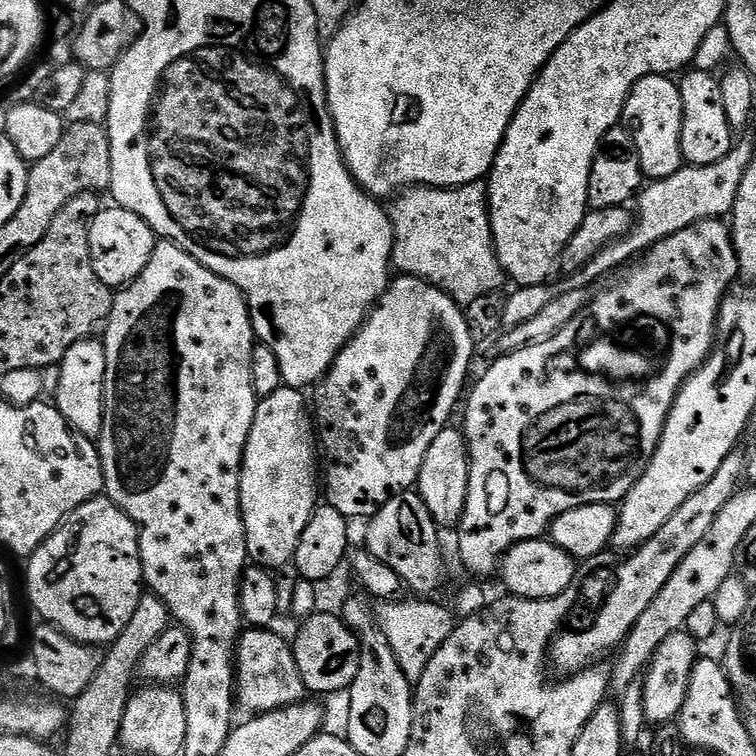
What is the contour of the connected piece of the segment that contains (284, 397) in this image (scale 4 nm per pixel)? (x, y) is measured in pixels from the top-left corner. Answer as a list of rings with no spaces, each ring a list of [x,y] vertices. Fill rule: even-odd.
[[[279,386],[268,397],[261,399],[256,405],[254,422],[250,430],[250,438],[246,442],[244,451],[244,465],[240,471],[240,509],[244,515],[244,529],[246,530],[246,542],[248,543],[248,558],[253,565],[275,570],[280,566],[295,561],[296,551],[298,550],[298,538],[302,538],[302,530],[306,530],[306,522],[310,522],[312,512],[318,506],[316,500],[316,488],[318,492],[318,436],[314,431],[314,420],[310,415],[310,404],[304,401],[305,393],[298,388]]]

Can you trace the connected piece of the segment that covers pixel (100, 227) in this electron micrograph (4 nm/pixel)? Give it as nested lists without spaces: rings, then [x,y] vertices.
[[[119,206],[111,207],[101,207],[90,226],[90,254],[94,262],[94,274],[102,278],[106,287],[119,290],[137,280],[142,270],[146,270],[158,237],[138,214]]]

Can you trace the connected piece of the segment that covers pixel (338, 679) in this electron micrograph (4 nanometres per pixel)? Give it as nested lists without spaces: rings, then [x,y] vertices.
[[[317,610],[300,624],[292,653],[300,671],[305,689],[312,692],[340,692],[351,688],[358,678],[360,665],[360,638],[344,623],[339,615]]]

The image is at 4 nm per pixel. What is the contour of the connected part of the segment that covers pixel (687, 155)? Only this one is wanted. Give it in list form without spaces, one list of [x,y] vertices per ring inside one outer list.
[[[688,70],[679,77],[682,94],[682,154],[685,165],[710,166],[726,158],[734,145],[734,131],[722,104],[720,81],[713,73]]]

